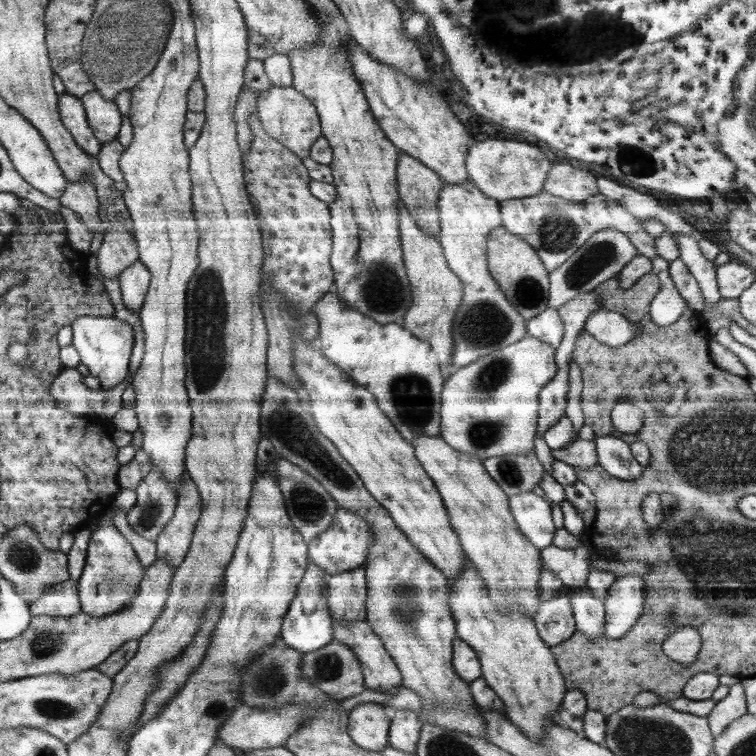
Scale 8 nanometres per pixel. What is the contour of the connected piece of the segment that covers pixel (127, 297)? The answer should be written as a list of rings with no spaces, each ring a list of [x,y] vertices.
[[[136,261],[130,264],[128,268],[124,268],[118,278],[120,280],[124,306],[130,312],[139,314],[149,289],[150,271],[140,261]]]

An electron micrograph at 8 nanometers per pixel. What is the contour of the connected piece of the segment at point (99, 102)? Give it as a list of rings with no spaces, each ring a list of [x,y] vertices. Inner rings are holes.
[[[96,90],[87,92],[82,98],[87,122],[100,143],[117,140],[121,130],[123,114],[114,101],[108,101]]]

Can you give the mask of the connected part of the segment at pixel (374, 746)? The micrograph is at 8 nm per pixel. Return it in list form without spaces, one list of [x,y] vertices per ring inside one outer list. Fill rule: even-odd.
[[[359,704],[348,713],[348,733],[360,748],[380,751],[389,744],[391,719],[380,704]]]

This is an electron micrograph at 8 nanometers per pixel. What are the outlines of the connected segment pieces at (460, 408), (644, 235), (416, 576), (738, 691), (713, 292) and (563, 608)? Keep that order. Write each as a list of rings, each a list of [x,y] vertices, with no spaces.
[[[528,334],[514,344],[459,368],[456,373],[449,375],[441,392],[441,437],[457,451],[482,460],[532,452],[537,432],[539,394],[542,387],[556,376],[556,371],[554,346]]]
[[[540,192],[534,196],[499,201],[502,226],[535,248],[542,265],[552,271],[571,258],[592,234],[608,227],[628,235],[638,254],[652,260],[658,257],[656,239],[643,227],[642,220],[632,216],[624,206],[602,194],[582,202],[572,202]]]
[[[267,375],[263,394],[260,400],[263,438],[270,440],[280,458],[292,462],[318,480],[340,509],[360,514],[374,534],[364,566],[367,580],[366,620],[395,661],[401,672],[402,685],[420,695],[423,721],[488,740],[469,682],[460,678],[452,665],[457,635],[448,596],[448,579],[406,539],[389,512],[368,492],[336,446],[316,430],[315,420],[301,394],[272,375]]]
[[[741,682],[735,683],[729,687],[728,694],[716,702],[710,714],[706,716],[711,736],[714,739],[720,737],[731,723],[748,713],[743,685]]]
[[[674,233],[674,240],[679,248],[679,260],[688,268],[690,274],[698,281],[704,298],[703,309],[714,306],[722,295],[717,283],[715,265],[704,257],[694,238],[680,233]]]
[[[566,593],[540,603],[533,617],[540,638],[550,647],[562,644],[577,632]]]

